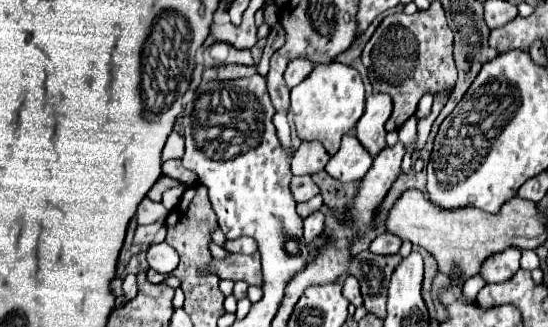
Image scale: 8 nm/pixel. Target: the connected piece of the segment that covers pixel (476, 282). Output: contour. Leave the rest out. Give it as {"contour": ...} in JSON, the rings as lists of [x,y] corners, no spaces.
{"contour":[[[476,275],[476,277],[470,277],[466,283],[464,283],[464,297],[468,299],[468,301],[472,301],[472,303],[476,303],[476,297],[478,297],[478,291],[484,287],[486,283],[484,283],[484,279],[480,277],[480,275]]]}

